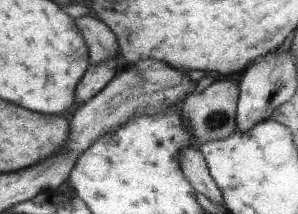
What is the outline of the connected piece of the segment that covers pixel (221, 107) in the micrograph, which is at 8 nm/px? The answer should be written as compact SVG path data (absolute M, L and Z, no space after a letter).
M222 76L213 81L202 92L186 96L182 102L181 118L189 120L190 133L195 138L195 144L207 144L210 140L226 139L238 130L236 121L237 103L239 100L239 87L237 81Z

